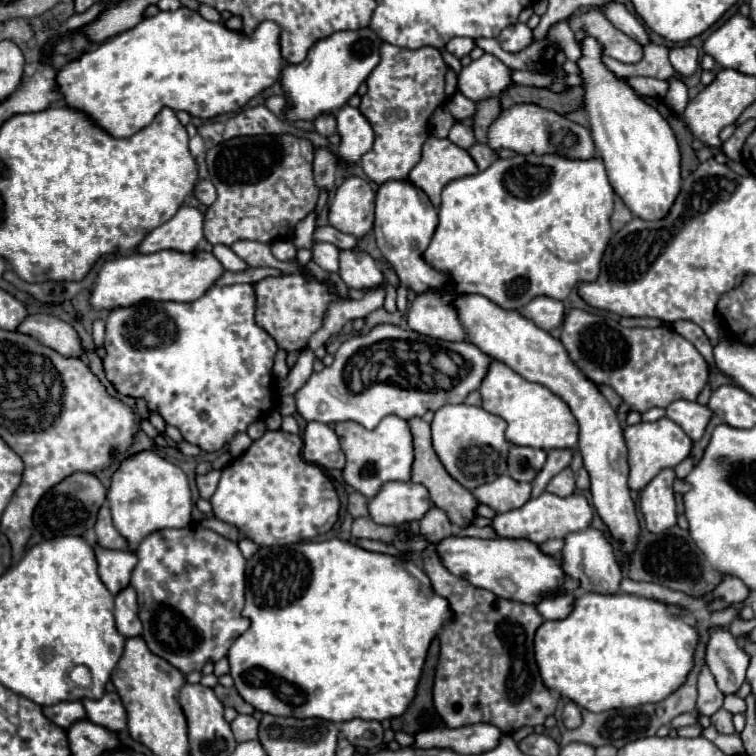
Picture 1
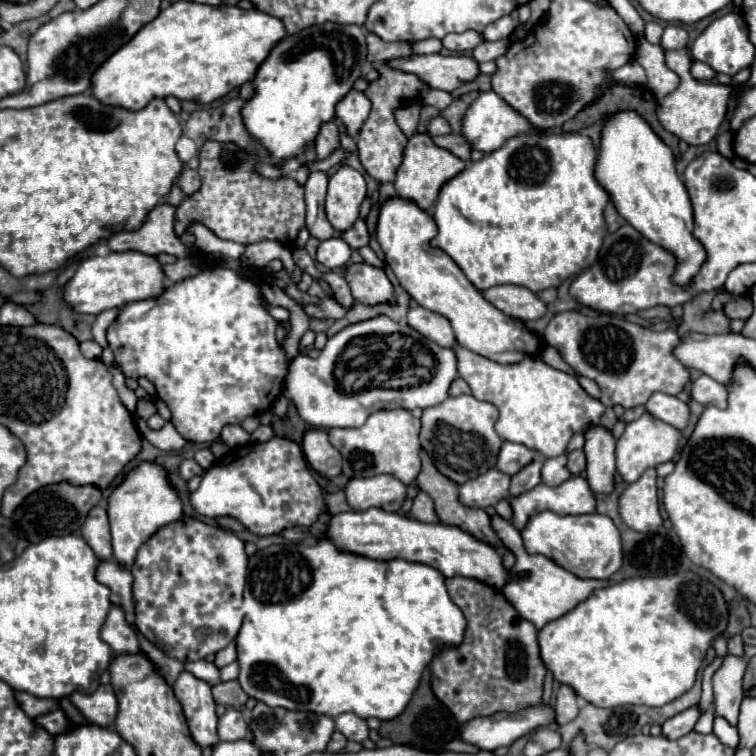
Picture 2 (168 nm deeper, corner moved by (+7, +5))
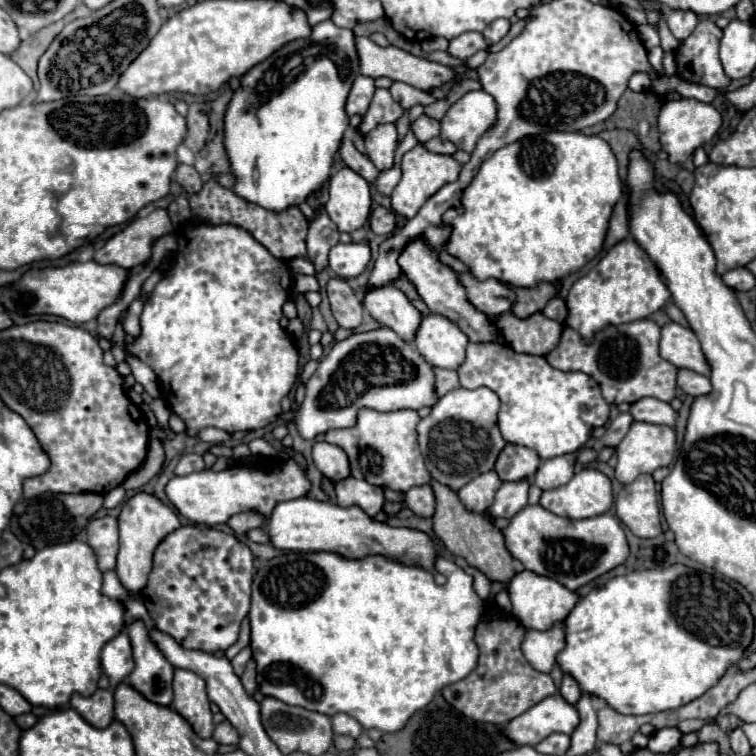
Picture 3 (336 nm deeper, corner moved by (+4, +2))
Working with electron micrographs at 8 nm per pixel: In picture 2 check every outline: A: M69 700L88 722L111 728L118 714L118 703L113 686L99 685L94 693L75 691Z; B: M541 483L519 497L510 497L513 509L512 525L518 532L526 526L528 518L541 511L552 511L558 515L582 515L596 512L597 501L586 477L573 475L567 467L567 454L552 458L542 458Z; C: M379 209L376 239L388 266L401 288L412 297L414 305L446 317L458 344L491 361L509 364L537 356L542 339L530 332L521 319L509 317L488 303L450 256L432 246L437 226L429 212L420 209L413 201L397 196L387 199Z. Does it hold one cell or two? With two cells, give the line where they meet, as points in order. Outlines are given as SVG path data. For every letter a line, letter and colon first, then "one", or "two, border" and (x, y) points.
A: one
B: two, border (571, 476), (555, 486), (541, 482)
C: one

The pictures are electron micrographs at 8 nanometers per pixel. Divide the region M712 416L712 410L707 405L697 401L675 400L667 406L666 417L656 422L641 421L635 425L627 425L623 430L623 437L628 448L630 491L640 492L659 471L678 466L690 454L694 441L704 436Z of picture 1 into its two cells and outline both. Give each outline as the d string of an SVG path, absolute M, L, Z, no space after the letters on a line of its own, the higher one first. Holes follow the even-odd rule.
M675 400L666 409L666 417L680 426L691 441L700 440L713 416L707 405L697 401Z
M663 417L656 422L641 421L635 425L627 425L623 430L623 437L628 448L628 487L630 491L643 490L659 471L667 468L674 469L686 458L693 447L694 441L685 431L672 422L669 417Z

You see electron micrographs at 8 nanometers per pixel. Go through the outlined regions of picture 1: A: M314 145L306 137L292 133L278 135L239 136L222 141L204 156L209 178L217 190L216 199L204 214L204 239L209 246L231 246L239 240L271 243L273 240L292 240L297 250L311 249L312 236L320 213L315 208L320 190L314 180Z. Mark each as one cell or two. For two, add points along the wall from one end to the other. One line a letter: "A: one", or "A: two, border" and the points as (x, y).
A: two, border (314, 210), (310, 211), (296, 225), (292, 239)

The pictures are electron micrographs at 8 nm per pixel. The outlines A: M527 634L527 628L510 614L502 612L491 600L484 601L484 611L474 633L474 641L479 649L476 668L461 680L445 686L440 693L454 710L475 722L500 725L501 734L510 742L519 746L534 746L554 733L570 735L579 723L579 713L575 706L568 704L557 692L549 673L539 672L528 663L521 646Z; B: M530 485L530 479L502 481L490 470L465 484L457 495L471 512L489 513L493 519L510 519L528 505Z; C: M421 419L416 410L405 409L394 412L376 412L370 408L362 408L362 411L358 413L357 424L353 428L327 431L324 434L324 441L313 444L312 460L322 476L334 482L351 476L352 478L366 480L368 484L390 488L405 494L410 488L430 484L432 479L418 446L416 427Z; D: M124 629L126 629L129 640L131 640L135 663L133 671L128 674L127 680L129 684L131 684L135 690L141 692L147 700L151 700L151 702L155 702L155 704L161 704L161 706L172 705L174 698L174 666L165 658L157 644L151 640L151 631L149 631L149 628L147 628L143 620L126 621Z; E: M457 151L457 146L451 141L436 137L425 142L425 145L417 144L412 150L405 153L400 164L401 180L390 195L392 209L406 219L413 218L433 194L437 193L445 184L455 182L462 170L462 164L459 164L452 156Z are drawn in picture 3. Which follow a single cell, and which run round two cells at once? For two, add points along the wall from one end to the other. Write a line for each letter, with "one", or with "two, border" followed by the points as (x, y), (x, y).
A: two, border (557, 692), (540, 699), (501, 726)
B: two, border (503, 481), (496, 490), (494, 500), (486, 512)
C: two, border (324, 441), (334, 443), (344, 452), (349, 464), (350, 475)
D: one
E: two, border (424, 147), (430, 151), (451, 155)

